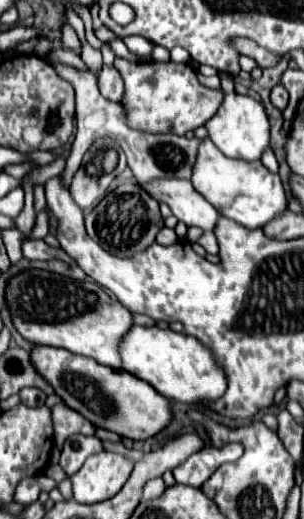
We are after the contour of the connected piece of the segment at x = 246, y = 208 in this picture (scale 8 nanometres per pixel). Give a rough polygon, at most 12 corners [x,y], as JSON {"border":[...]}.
{"border":[[209,138],[191,182],[249,230],[287,212],[279,174]]}

